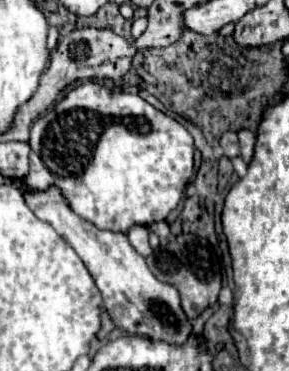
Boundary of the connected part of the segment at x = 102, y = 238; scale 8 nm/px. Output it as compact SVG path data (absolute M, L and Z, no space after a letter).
M49 187L45 191L31 189L25 195L27 207L45 223L53 225L59 235L75 249L75 253L85 263L87 271L91 273L95 285L99 287L105 311L113 319L113 323L127 331L129 335L145 335L151 339L171 341L181 345L189 333L191 323L187 321L181 305L179 305L179 293L173 285L165 285L155 279L155 275L149 271L145 257L141 257L135 247L129 243L125 233L99 229L87 219L73 213L71 205L65 201L61 189Z

